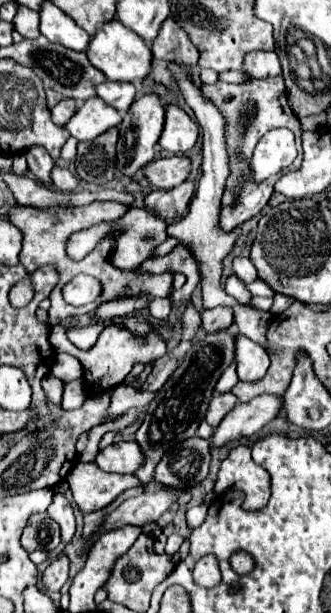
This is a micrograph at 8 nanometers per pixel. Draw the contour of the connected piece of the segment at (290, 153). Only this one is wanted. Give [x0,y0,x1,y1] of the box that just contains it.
[249,130,297,182]

